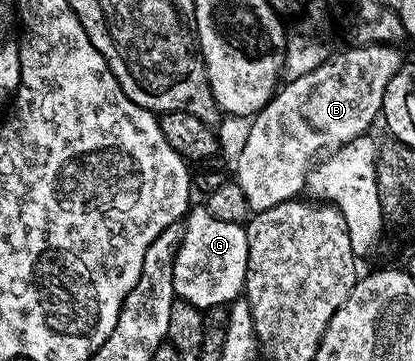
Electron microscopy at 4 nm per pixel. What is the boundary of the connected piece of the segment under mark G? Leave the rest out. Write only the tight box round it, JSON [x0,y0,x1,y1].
[173,207,249,311]

